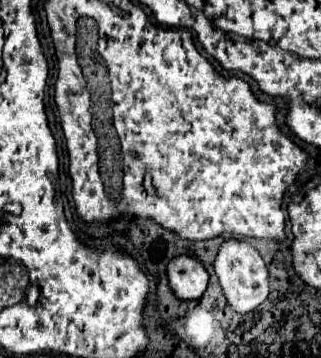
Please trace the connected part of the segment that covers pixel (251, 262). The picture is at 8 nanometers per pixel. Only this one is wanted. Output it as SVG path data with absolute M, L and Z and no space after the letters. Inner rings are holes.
M224 240L218 248L218 256L214 262L216 276L220 280L220 286L224 290L224 296L228 300L228 306L232 306L238 314L252 312L258 304L262 304L268 296L268 270L260 256L260 252L248 244L246 240Z

